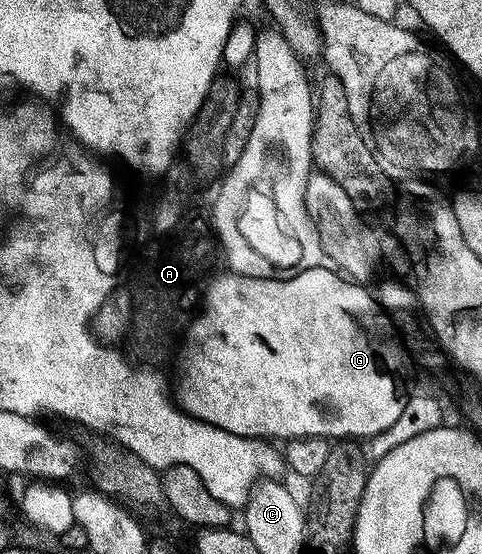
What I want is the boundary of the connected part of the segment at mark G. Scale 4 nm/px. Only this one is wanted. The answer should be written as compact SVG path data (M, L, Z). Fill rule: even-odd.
M332 267L303 268L294 275L275 280L236 274L228 275L218 275L205 289L203 303L194 315L183 340L185 369L181 372L179 404L188 416L193 416L216 428L227 430L236 436L266 442L277 440L277 442L284 442L304 436L324 436L337 442L345 442L350 438L361 438L357 436L372 438L375 434L387 430L387 426L391 426L395 422L395 418L399 418L407 399L407 391L405 392L405 356L407 357L407 352L394 321L393 324L389 321L390 313L382 309L377 302L376 295L370 290L368 292L364 283L354 282Z

